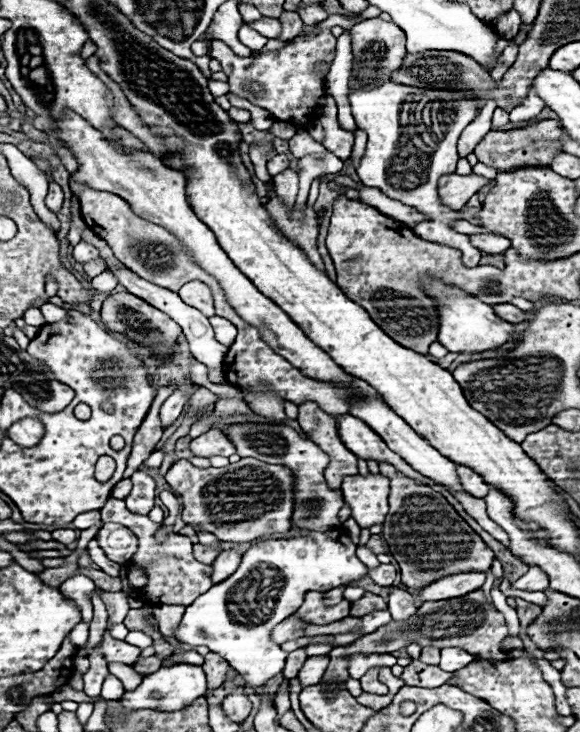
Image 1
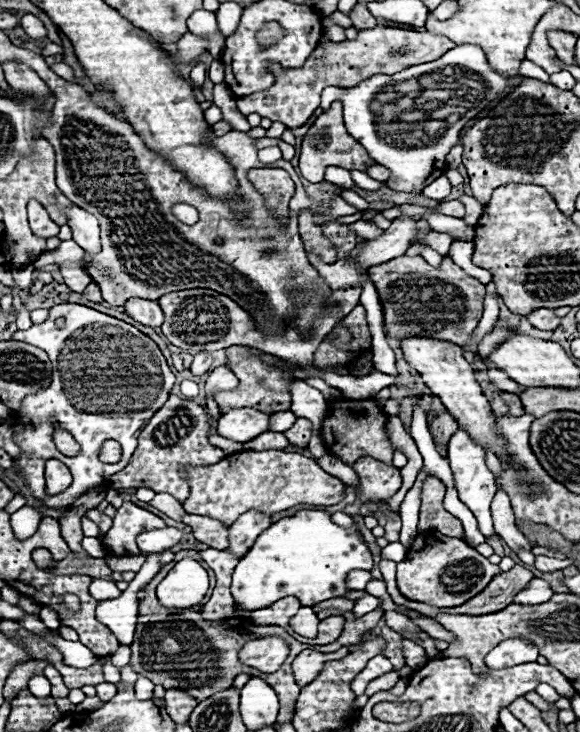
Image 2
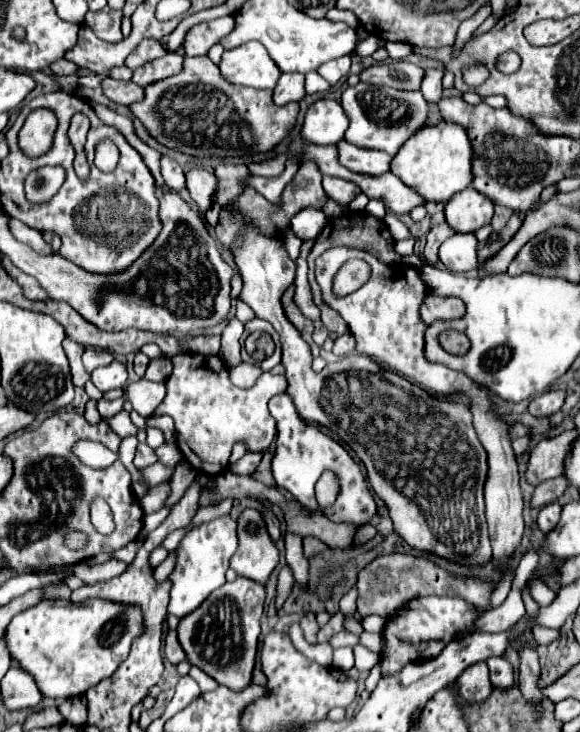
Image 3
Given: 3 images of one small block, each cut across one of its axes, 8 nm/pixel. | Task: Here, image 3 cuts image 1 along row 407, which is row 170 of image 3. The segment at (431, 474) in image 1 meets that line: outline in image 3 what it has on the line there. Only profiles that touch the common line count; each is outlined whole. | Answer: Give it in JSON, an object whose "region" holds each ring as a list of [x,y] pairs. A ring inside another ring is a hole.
{"region":[[[346,140],[336,144],[338,148],[338,162],[352,172],[378,176],[390,170],[390,154],[382,154],[380,150],[362,150]]]}

